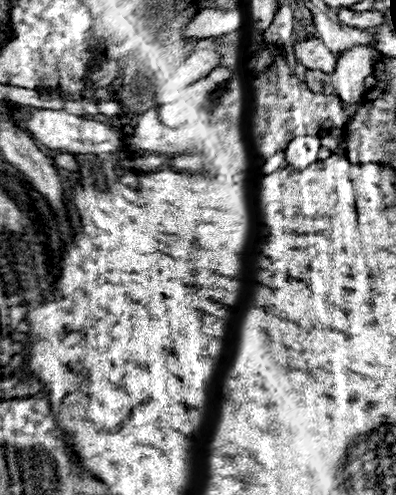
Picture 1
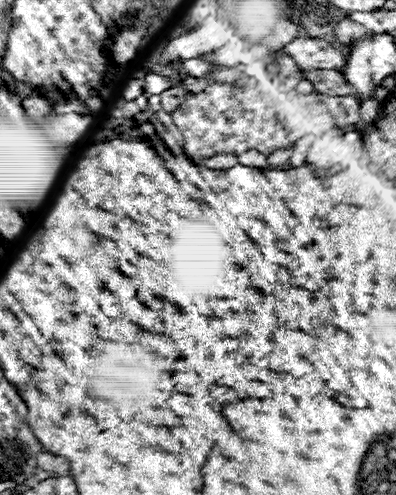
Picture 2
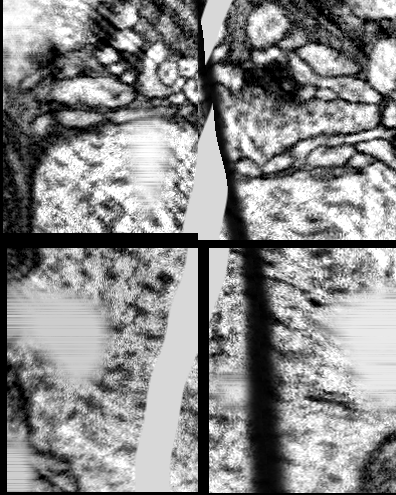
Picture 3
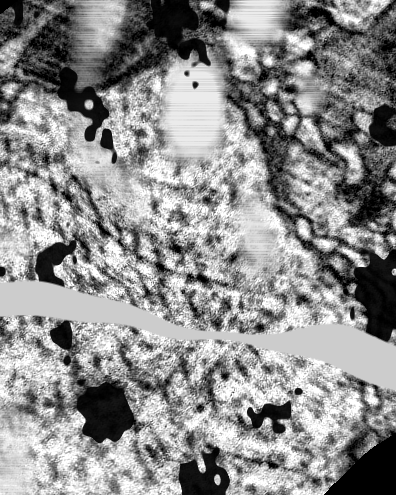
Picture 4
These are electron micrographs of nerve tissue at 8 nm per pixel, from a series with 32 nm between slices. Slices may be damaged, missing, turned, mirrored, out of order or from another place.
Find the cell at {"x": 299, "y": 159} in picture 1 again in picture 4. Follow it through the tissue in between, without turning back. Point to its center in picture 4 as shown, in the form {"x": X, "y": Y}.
{"x": 339, "y": 264}

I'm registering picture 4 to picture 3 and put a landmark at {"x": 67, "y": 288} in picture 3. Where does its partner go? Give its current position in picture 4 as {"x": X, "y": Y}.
{"x": 70, "y": 140}

